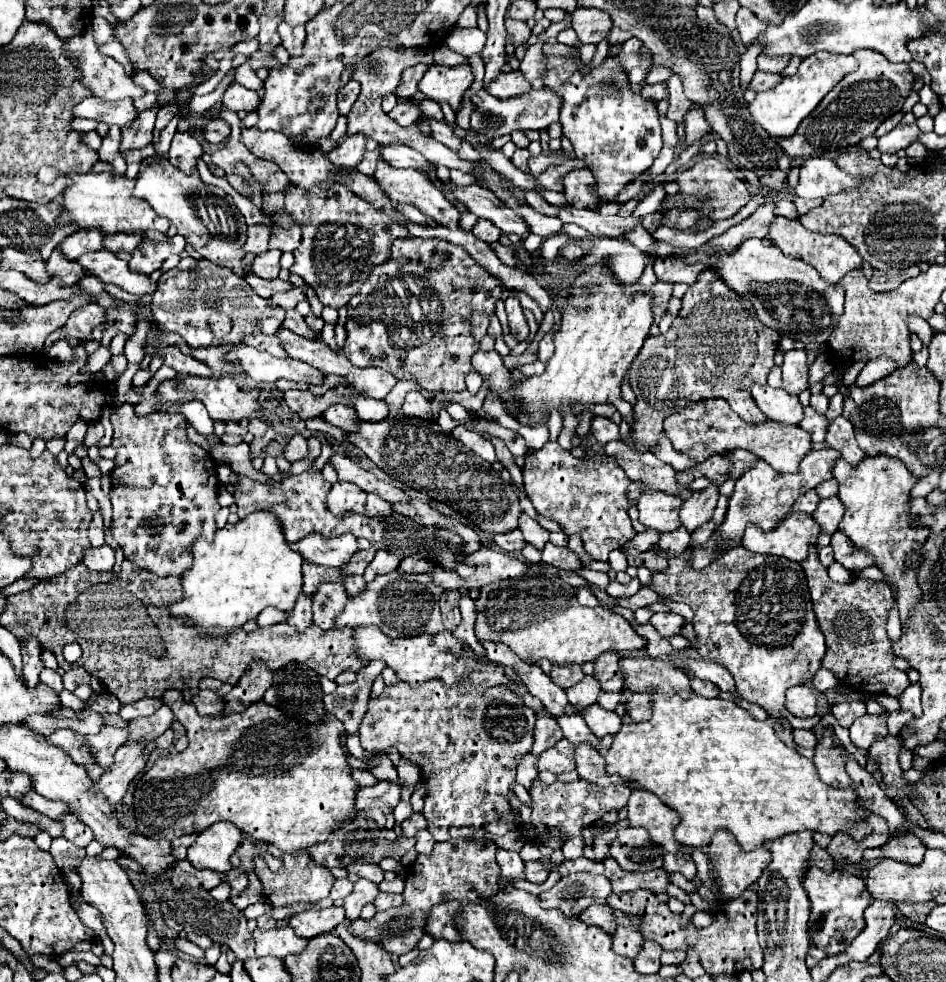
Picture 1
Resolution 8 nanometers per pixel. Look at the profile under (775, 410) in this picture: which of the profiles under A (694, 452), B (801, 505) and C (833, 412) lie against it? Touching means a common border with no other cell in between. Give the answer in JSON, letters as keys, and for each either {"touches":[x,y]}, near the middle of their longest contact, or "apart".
{"A":{"touches":[782,423]},"B":"apart","C":"apart"}

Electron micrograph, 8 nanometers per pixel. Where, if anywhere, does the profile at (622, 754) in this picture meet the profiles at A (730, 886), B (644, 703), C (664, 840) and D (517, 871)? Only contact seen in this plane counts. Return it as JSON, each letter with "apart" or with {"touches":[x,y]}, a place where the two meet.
{"A":{"touches":[735,840]},"B":{"touches":[651,711]},"C":{"touches":[669,807]},"D":"apart"}

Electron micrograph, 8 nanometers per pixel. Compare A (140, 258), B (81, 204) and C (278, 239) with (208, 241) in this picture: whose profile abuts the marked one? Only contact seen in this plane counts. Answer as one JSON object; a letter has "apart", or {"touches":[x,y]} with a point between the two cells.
{"A":{"touches":[182,237]},"B":{"touches":[146,201]},"C":"apart"}

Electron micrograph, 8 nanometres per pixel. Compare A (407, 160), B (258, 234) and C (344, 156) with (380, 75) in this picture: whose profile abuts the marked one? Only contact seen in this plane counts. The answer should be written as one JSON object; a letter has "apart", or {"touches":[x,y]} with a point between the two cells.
{"A":{"touches":[413,149]},"B":"apart","C":{"touches":[356,132]}}

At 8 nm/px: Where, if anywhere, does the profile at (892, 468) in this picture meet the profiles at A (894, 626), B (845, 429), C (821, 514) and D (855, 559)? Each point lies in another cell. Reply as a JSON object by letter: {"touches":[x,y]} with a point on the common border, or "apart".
{"A":{"touches":[898,612]},"B":{"touches":[852,463]},"C":{"touches":[844,510]},"D":{"touches":[857,547]}}

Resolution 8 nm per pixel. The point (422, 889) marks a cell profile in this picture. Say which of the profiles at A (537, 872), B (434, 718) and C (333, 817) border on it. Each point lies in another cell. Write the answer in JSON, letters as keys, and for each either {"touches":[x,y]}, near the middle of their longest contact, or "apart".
{"A":"apart","B":{"touches":[451,840]},"C":"apart"}

